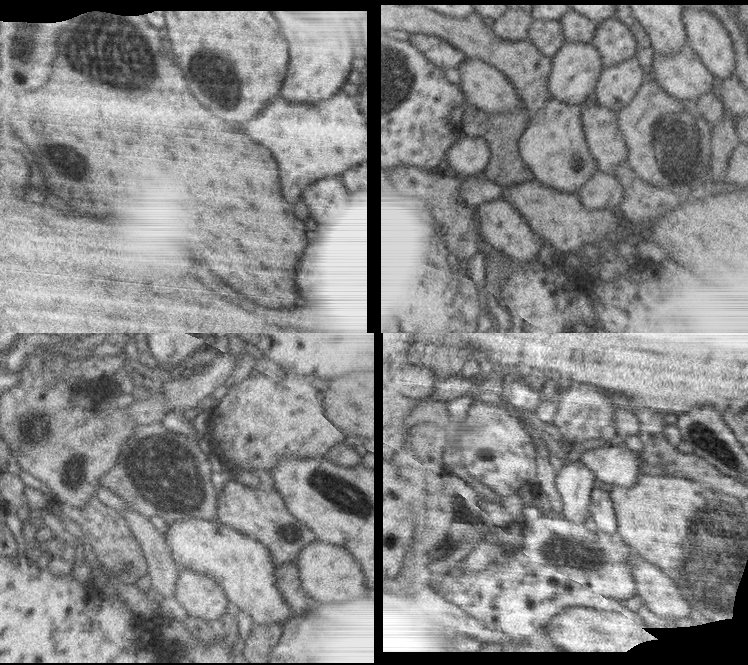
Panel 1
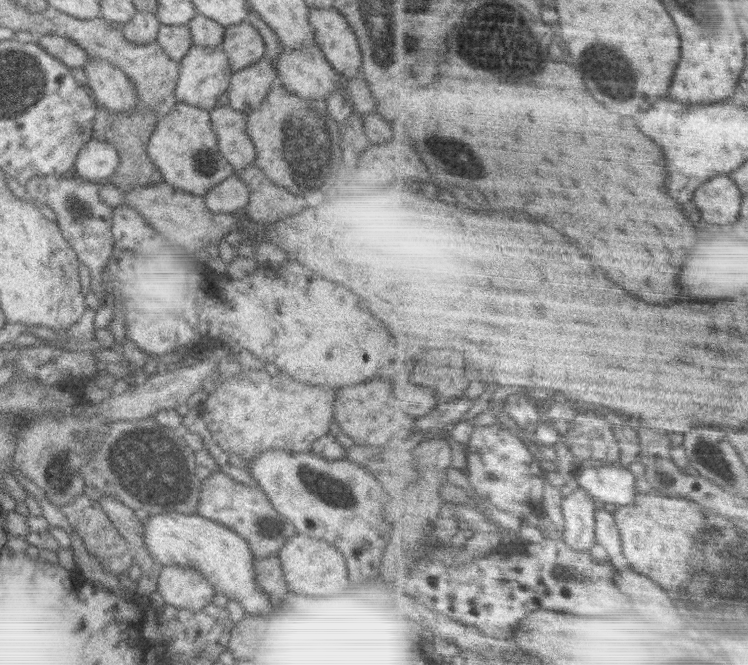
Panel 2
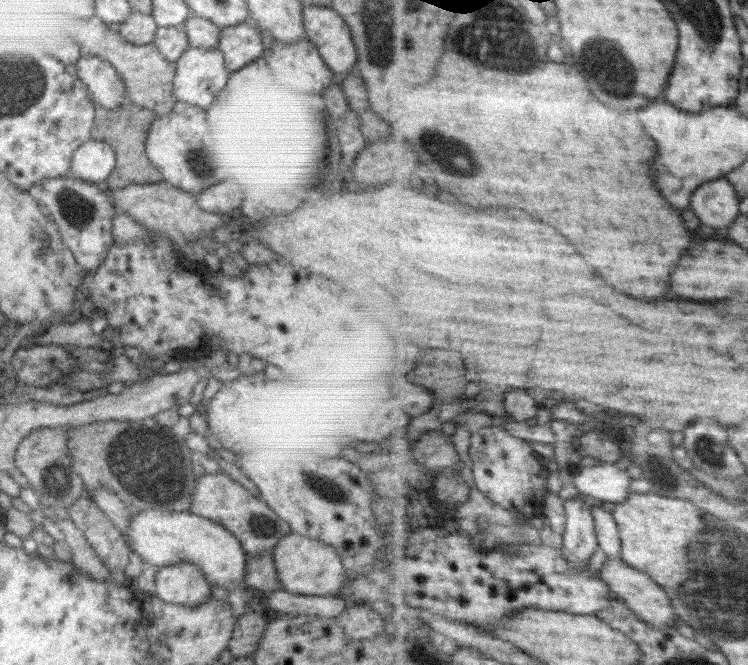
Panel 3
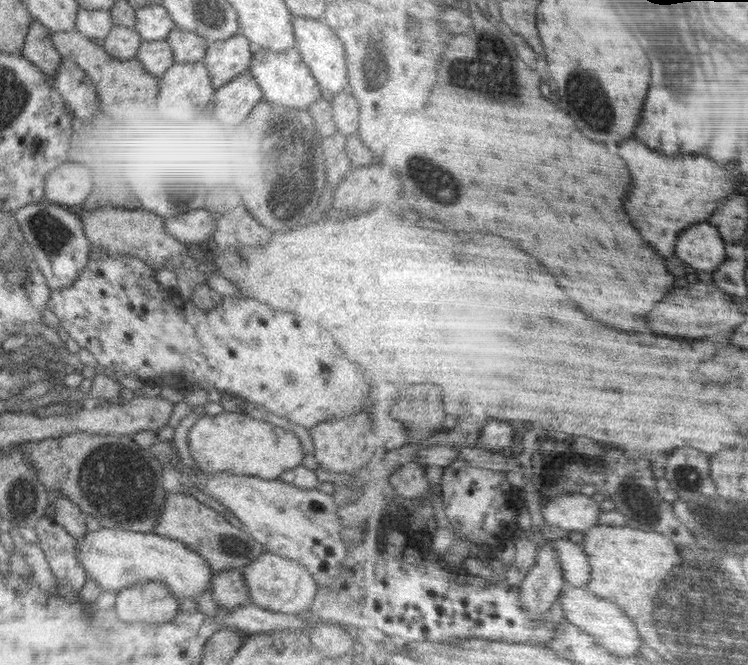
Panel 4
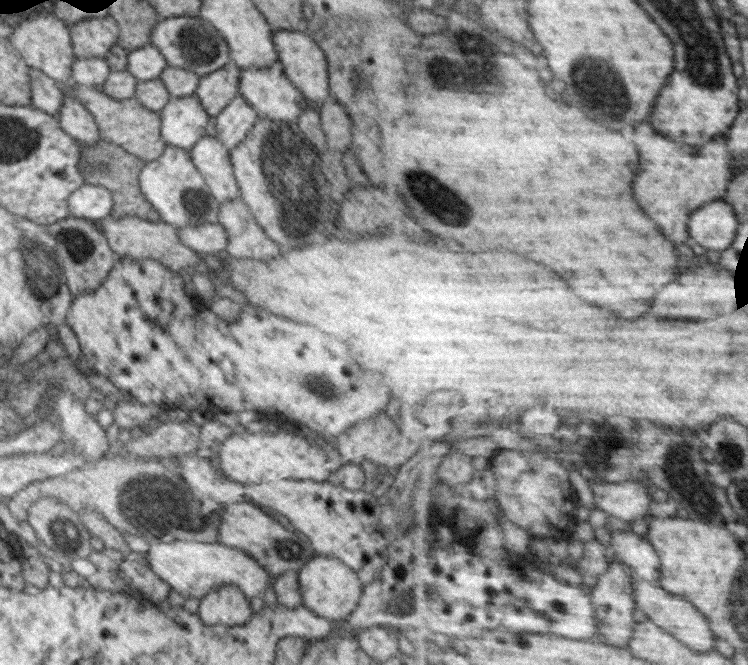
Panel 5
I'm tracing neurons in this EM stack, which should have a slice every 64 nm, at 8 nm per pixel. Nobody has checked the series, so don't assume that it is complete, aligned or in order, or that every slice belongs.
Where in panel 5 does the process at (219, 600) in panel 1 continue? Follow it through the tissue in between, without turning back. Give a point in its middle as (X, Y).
(225, 606)

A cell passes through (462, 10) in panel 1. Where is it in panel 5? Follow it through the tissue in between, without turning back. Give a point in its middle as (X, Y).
(45, 42)

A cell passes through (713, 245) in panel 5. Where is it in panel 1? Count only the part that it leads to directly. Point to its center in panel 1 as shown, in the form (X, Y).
(329, 201)

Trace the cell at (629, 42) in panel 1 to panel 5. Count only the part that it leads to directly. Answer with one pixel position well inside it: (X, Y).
(217, 90)

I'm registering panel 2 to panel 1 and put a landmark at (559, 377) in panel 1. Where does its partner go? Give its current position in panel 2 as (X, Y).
(563, 398)

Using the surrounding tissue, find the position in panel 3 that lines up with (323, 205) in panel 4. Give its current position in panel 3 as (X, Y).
(341, 176)

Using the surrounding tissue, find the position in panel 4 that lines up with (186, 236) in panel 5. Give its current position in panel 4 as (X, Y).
(164, 223)

